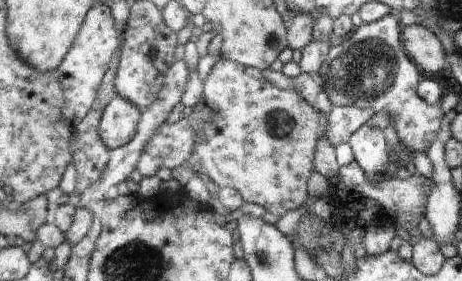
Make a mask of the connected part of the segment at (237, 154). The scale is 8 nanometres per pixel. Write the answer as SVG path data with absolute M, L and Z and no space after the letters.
M219 59L205 77L201 101L191 117L195 133L201 133L191 165L201 169L213 187L235 189L245 203L257 203L281 217L309 199L305 183L313 147L321 137L319 121L319 113L295 89L283 91L267 83L259 69Z

